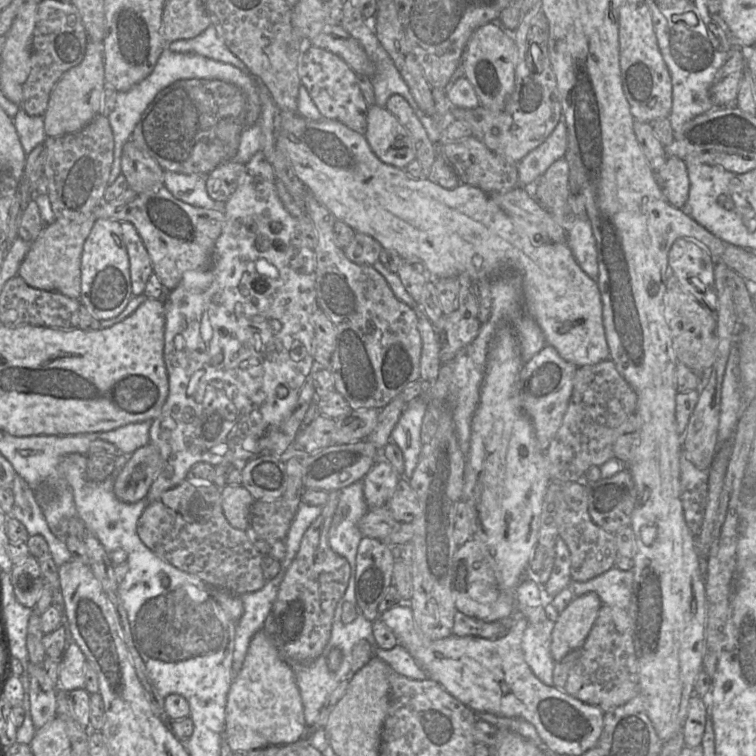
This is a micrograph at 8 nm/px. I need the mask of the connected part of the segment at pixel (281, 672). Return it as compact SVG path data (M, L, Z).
M264 629L252 637L226 701L225 740L234 753L291 744L308 734L295 674Z

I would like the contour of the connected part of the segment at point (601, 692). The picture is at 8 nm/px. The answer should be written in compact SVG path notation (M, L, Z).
M602 604L583 644L556 662L553 681L555 687L582 702L598 706L604 713L634 698L639 693L638 662L628 611Z

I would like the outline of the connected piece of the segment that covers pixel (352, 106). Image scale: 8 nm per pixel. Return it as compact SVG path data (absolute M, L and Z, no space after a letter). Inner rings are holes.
M305 47L299 59L298 74L322 118L338 121L364 136L369 106L359 88L356 73L343 59L319 47Z

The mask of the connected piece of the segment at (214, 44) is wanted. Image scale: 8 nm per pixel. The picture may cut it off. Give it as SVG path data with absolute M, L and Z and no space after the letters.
M210 25L200 35L192 39L177 40L168 45L172 52L194 53L215 61L231 64L243 72L250 74L247 66L226 46L220 32Z

